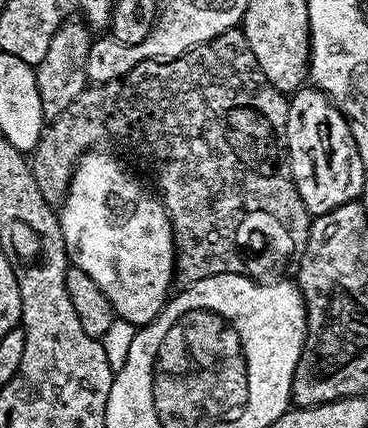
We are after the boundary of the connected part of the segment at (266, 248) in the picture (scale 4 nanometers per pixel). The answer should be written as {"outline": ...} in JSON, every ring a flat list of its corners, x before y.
{"outline":[[239,28,228,29,222,35,186,51,180,57,173,57,162,61,143,61,138,63,125,77,118,81,107,81,104,85,89,84,62,111,62,115,53,118,45,128,36,148,30,154,30,164,34,183,38,183,38,191,42,191,42,199,46,199,48,204,56,207,63,202,68,193,68,181,72,178,72,171,77,161,85,153,97,148,96,141,104,141,107,137,120,137,123,133,128,133,133,129,140,136,140,145,144,148,146,156,152,160,152,169,156,172,156,185,158,196,164,202,164,209,168,212,168,217,172,220,172,237,176,241,176,269,184,272,188,279,199,279,209,272,208,269,208,249,217,245,220,249,229,249,232,253,240,256,243,272,253,279,268,279,273,275,280,275,288,265,288,260,299,258,308,242,308,233,312,230,313,218,306,211,298,191,294,187,294,179,290,171,288,162,288,147,284,144,286,139,286,115,288,114,289,98,280,93,262,75,262,67,258,67,258,59,254,59,254,51,250,51,250,43,246,43,243,32]]}

